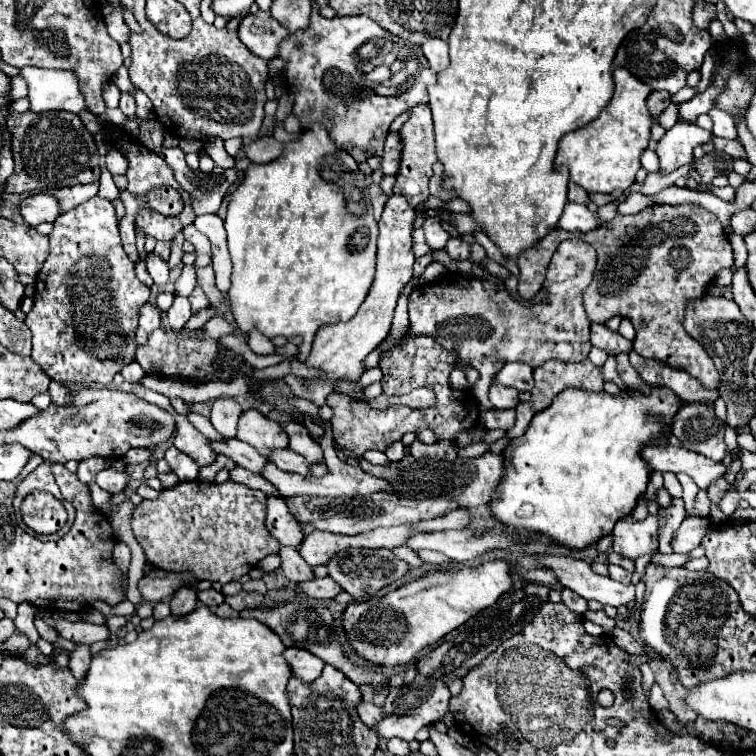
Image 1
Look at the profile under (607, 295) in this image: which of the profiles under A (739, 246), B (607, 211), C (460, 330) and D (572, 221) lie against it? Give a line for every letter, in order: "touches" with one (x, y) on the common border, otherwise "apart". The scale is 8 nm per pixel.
A: touches (732, 250)
B: touches (608, 220)
C: touches (592, 275)
D: touches (587, 231)

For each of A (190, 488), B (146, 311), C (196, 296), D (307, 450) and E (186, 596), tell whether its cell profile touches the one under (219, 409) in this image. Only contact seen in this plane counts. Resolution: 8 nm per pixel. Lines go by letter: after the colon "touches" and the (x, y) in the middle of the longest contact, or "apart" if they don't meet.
A: apart
B: apart
C: apart
D: apart
E: apart

